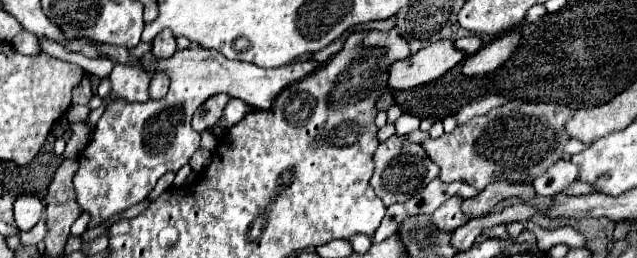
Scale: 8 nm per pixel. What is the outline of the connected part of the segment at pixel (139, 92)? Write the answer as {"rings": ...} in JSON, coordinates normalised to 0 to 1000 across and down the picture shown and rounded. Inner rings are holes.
{"rings":[[[182,244],[176,291],[173,291],[173,322],[176,322],[176,376],[162,388],[162,403],[149,426],[144,426],[132,473],[138,492],[148,496],[160,450],[163,422],[173,391],[182,384],[195,384],[201,399],[226,399],[235,384],[232,368],[232,337],[235,337],[235,291],[210,252],[188,252]]]}

